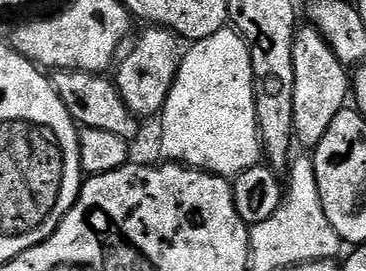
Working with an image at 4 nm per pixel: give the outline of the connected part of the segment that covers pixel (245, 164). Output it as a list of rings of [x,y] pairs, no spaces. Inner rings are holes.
[[[234,29],[213,33],[213,37],[196,39],[182,52],[177,77],[167,94],[161,112],[163,151],[168,160],[196,167],[211,175],[234,177],[245,169],[260,166],[261,140],[255,108],[255,74],[246,41]]]

